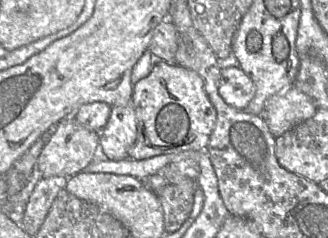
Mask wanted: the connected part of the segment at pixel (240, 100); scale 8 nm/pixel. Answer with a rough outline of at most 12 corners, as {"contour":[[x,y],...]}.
{"contour":[[240,66],[222,68],[219,93],[246,110],[255,85]]}

